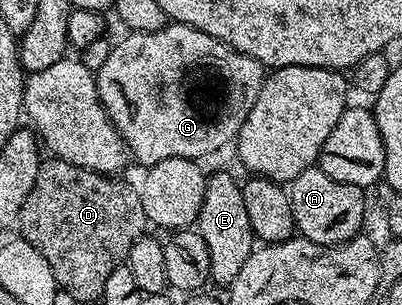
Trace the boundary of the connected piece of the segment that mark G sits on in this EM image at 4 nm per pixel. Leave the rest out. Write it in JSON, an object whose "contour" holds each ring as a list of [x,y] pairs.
{"contour":[[[168,22],[155,32],[127,31],[125,35],[126,37],[119,44],[115,43],[111,47],[108,62],[104,62],[104,66],[100,66],[96,79],[100,102],[104,106],[106,113],[110,115],[110,121],[116,126],[118,133],[122,135],[122,141],[126,143],[129,155],[133,159],[135,156],[142,163],[142,166],[159,164],[168,158],[180,158],[181,160],[198,162],[203,159],[201,156],[210,156],[213,152],[220,151],[225,144],[233,145],[240,126],[244,126],[244,122],[248,118],[248,110],[252,110],[252,106],[256,106],[256,98],[260,98],[262,84],[267,78],[267,69],[262,67],[261,62],[248,54],[240,54],[234,48],[229,48],[224,42],[212,38],[212,34],[204,34],[204,30],[196,30],[187,24]]]}

